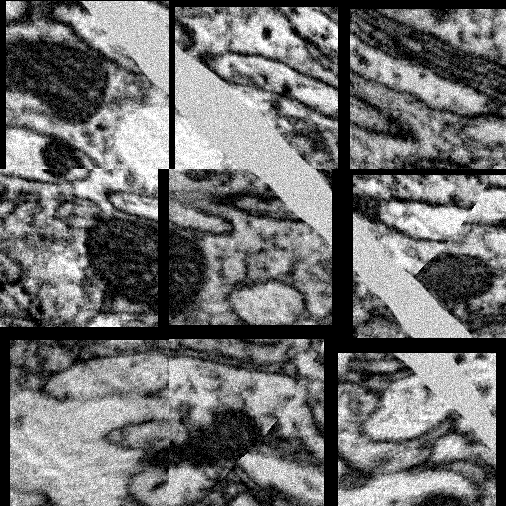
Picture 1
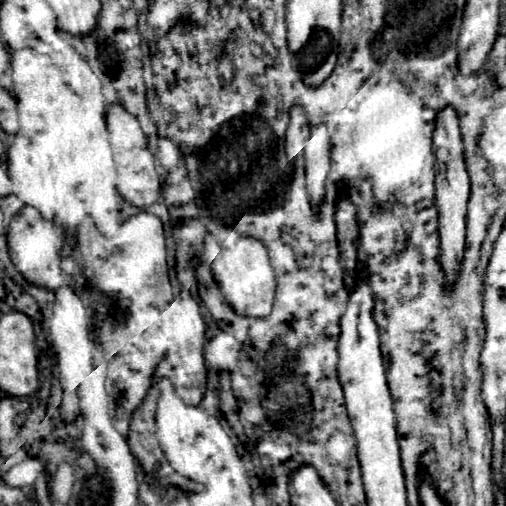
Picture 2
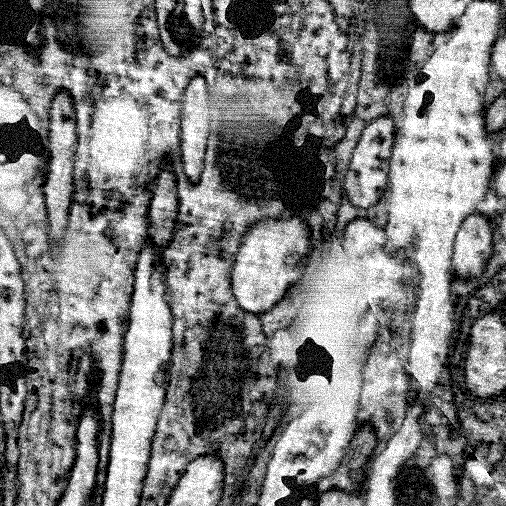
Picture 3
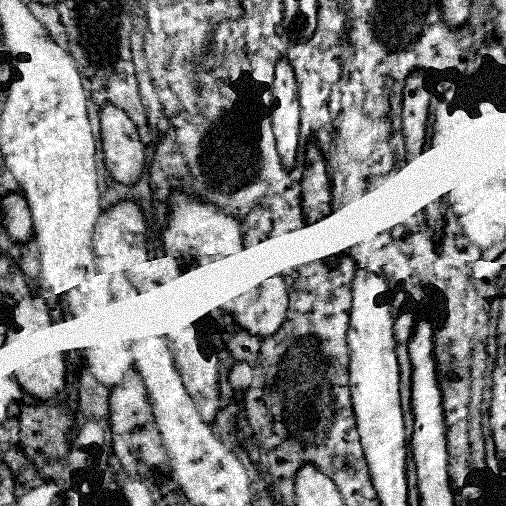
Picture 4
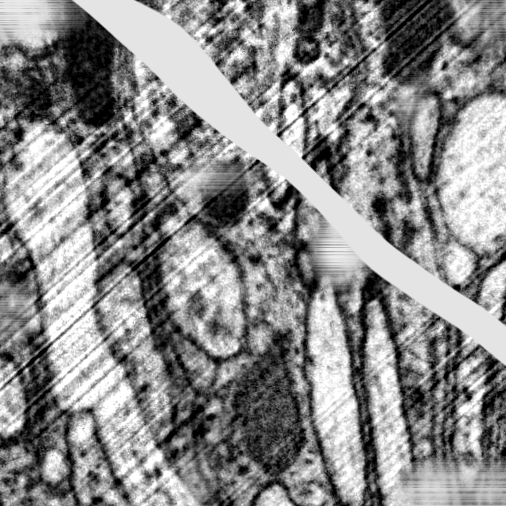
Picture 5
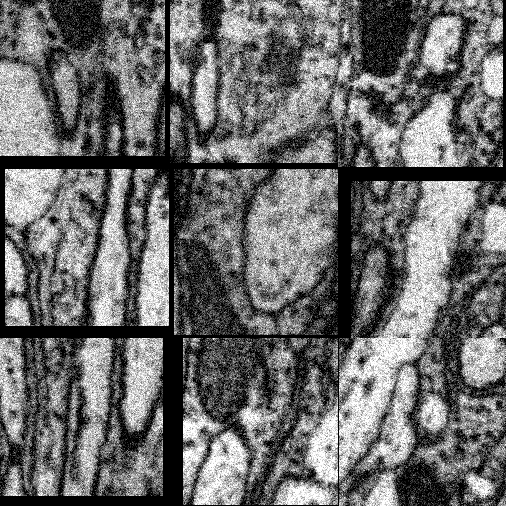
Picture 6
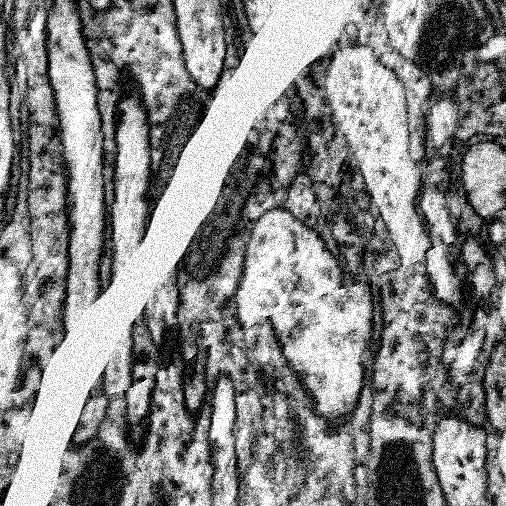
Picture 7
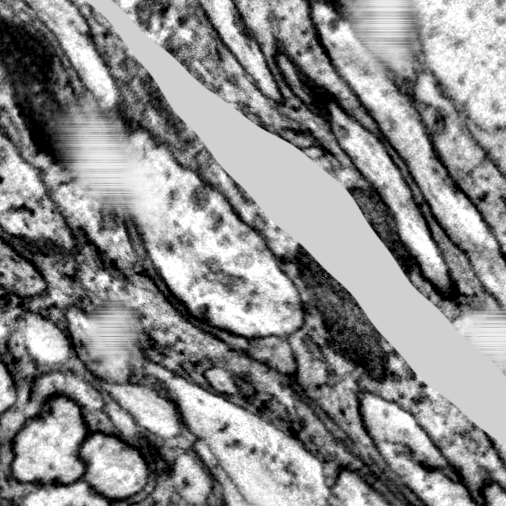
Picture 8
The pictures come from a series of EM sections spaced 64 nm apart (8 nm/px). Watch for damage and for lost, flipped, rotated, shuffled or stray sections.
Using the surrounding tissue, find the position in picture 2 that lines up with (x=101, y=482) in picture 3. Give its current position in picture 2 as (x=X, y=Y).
(x=407, y=484)

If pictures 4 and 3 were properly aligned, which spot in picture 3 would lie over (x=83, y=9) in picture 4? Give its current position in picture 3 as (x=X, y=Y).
(x=407, y=32)

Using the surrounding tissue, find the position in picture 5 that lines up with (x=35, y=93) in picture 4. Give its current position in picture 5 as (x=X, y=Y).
(x=36, y=154)

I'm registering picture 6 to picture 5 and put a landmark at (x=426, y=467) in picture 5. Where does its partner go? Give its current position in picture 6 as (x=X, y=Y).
(x=55, y=418)

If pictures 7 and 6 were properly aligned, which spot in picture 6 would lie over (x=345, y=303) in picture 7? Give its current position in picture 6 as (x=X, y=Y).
(x=321, y=207)

